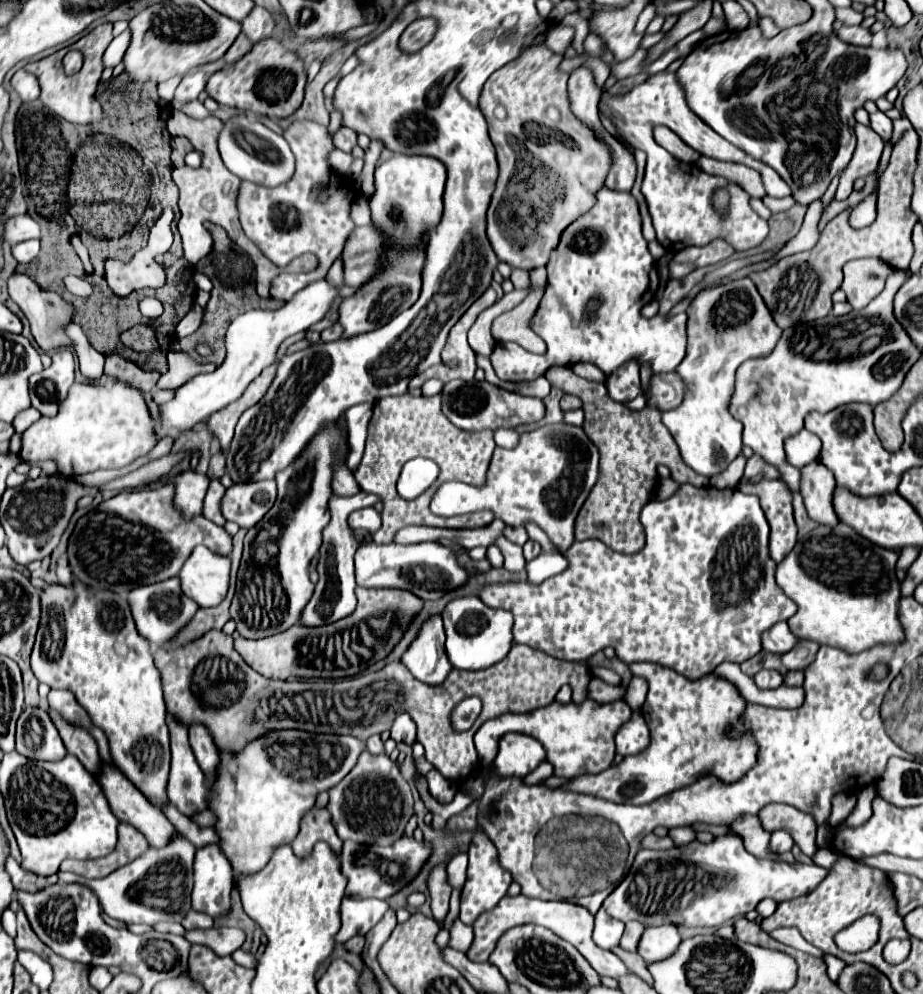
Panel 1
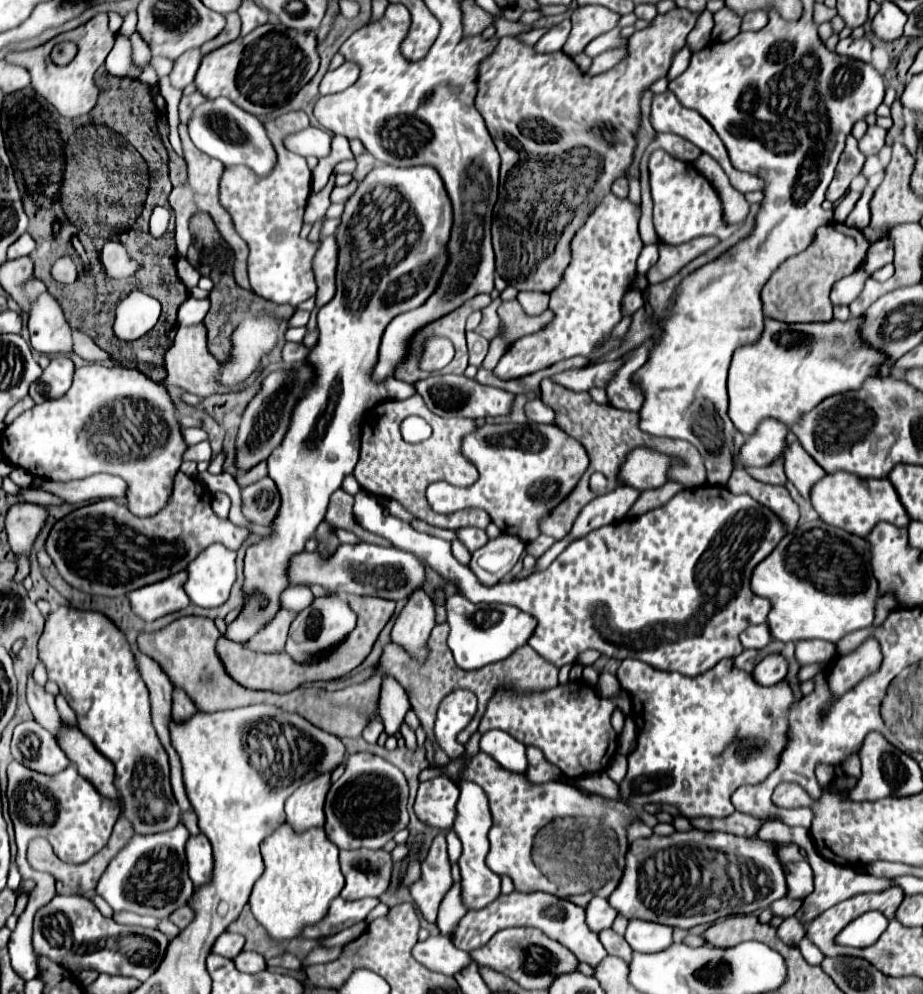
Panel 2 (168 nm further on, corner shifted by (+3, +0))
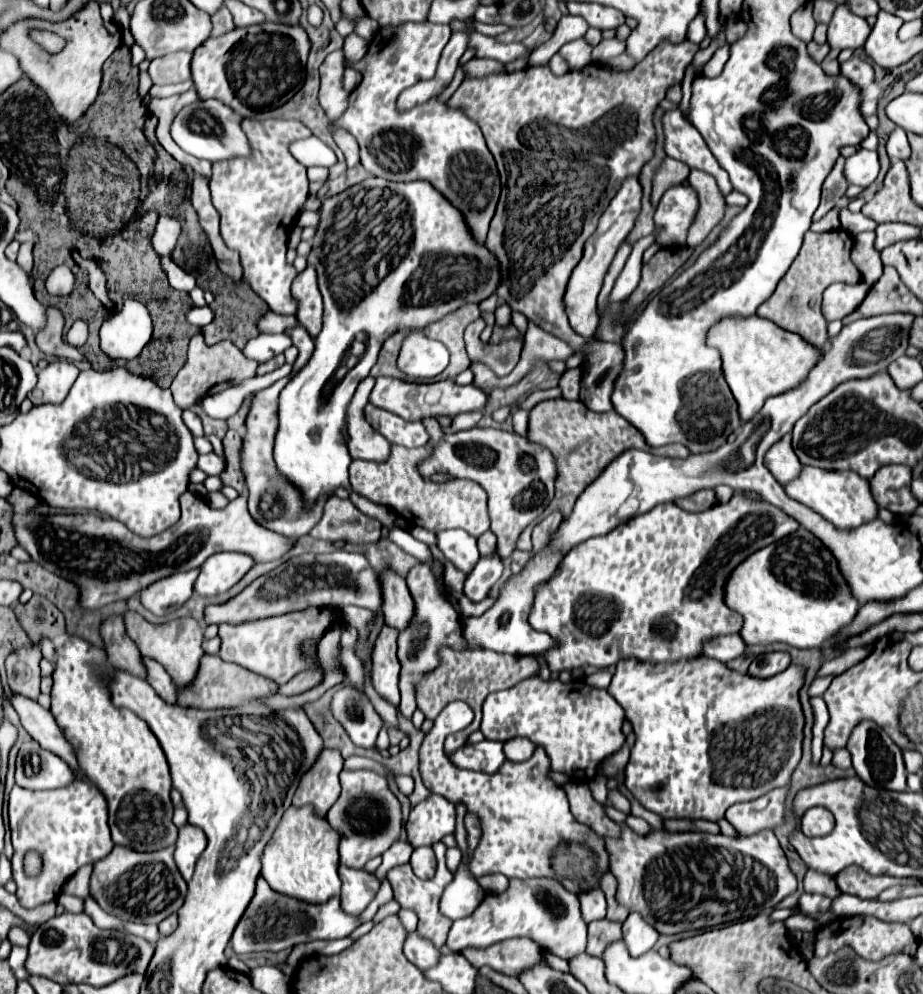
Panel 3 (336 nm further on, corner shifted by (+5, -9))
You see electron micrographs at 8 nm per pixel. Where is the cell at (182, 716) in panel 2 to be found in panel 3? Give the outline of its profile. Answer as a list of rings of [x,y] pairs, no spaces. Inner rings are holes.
[[[142,656],[142,658],[144,658],[142,664],[146,668],[146,680],[148,680],[148,684],[156,690],[158,696],[162,696],[166,702],[174,704],[176,702],[176,688],[174,688],[172,678],[168,676],[168,672],[156,660],[146,658],[146,656]]]

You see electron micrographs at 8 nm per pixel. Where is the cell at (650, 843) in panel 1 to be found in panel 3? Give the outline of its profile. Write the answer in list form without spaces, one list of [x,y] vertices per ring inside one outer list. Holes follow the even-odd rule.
[[[568,782],[562,788],[570,800],[570,810],[578,822],[586,824],[600,836],[618,836],[620,826],[604,814],[604,806],[592,798],[588,784]]]

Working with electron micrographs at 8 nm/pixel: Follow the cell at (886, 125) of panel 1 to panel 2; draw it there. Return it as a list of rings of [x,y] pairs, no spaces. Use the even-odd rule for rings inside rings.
[[[872,123],[866,131],[866,135],[860,139],[860,149],[866,155],[874,155],[884,147],[884,137],[886,137],[886,129]]]

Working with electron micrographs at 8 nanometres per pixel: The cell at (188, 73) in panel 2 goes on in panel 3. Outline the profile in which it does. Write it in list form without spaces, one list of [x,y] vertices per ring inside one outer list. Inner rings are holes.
[[[174,52],[162,58],[154,58],[148,66],[148,74],[154,84],[176,84],[190,78],[190,52]]]

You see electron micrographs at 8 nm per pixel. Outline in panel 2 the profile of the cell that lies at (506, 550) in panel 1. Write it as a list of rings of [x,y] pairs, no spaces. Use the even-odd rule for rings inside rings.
[[[466,527],[466,529],[458,529],[458,539],[468,547],[470,553],[474,553],[476,549],[480,549],[482,545],[488,543],[488,535],[482,529],[474,529],[474,527]]]

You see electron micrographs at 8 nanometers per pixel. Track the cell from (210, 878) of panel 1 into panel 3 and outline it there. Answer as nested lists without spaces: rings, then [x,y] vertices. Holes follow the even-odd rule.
[[[184,824],[180,828],[180,836],[176,842],[174,860],[176,860],[176,866],[186,882],[192,878],[194,866],[196,866],[200,854],[204,852],[204,848],[206,848],[204,830],[200,830],[198,826],[192,826],[192,824]]]

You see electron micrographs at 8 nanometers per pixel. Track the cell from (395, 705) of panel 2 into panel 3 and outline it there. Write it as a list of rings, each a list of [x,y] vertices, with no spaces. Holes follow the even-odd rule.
[[[382,626],[372,652],[372,682],[380,696],[390,700],[394,706],[400,702],[398,674],[400,664],[396,658],[396,636],[398,630],[392,626]]]

